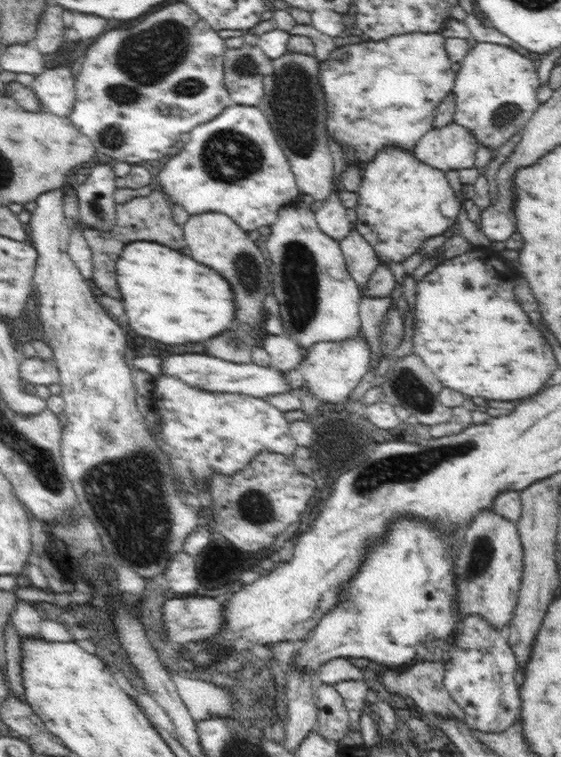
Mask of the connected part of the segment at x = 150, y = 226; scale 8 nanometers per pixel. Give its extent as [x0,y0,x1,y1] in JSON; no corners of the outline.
[82,190,184,300]

